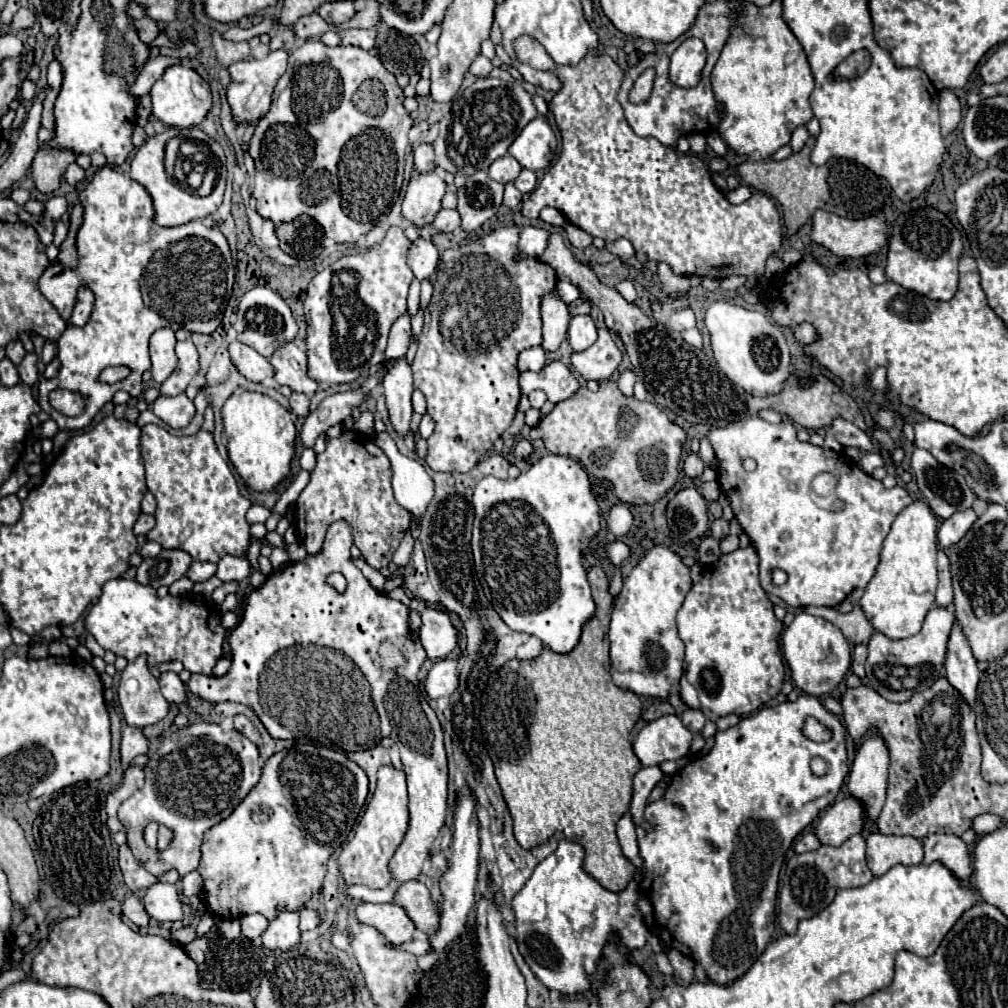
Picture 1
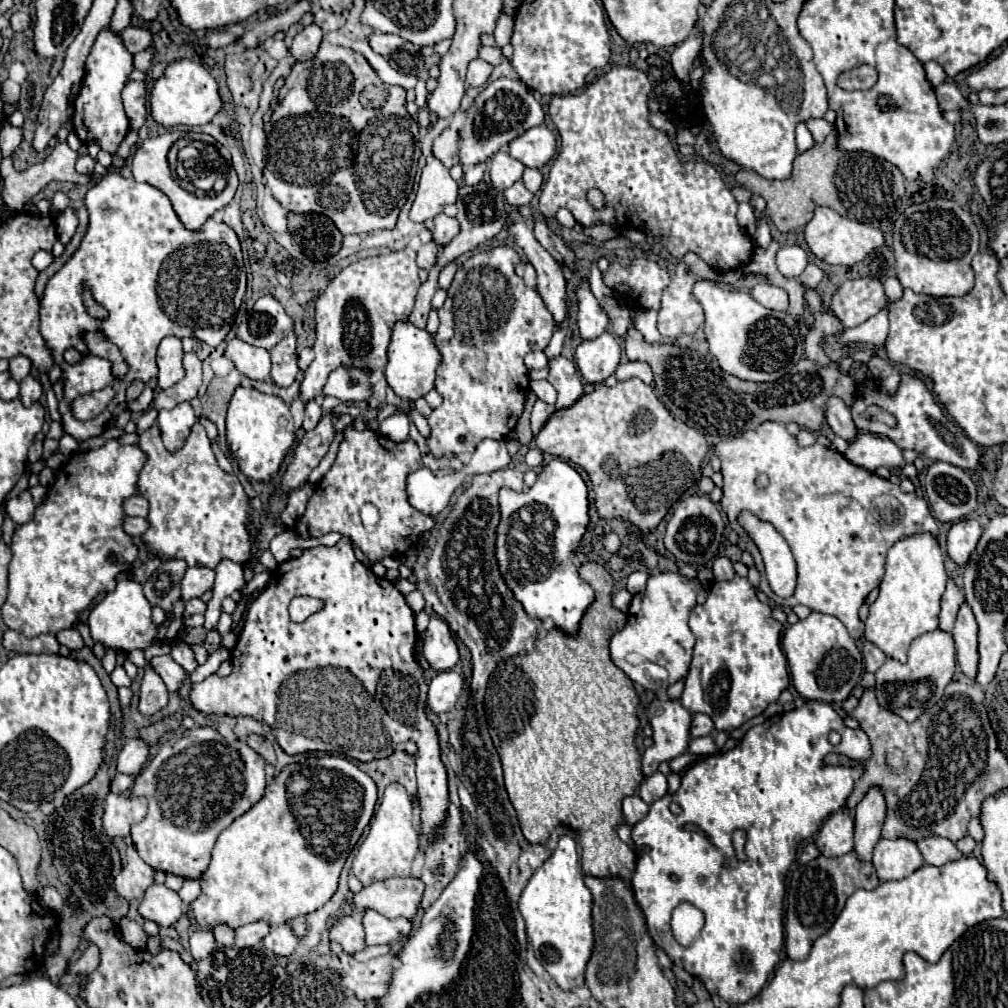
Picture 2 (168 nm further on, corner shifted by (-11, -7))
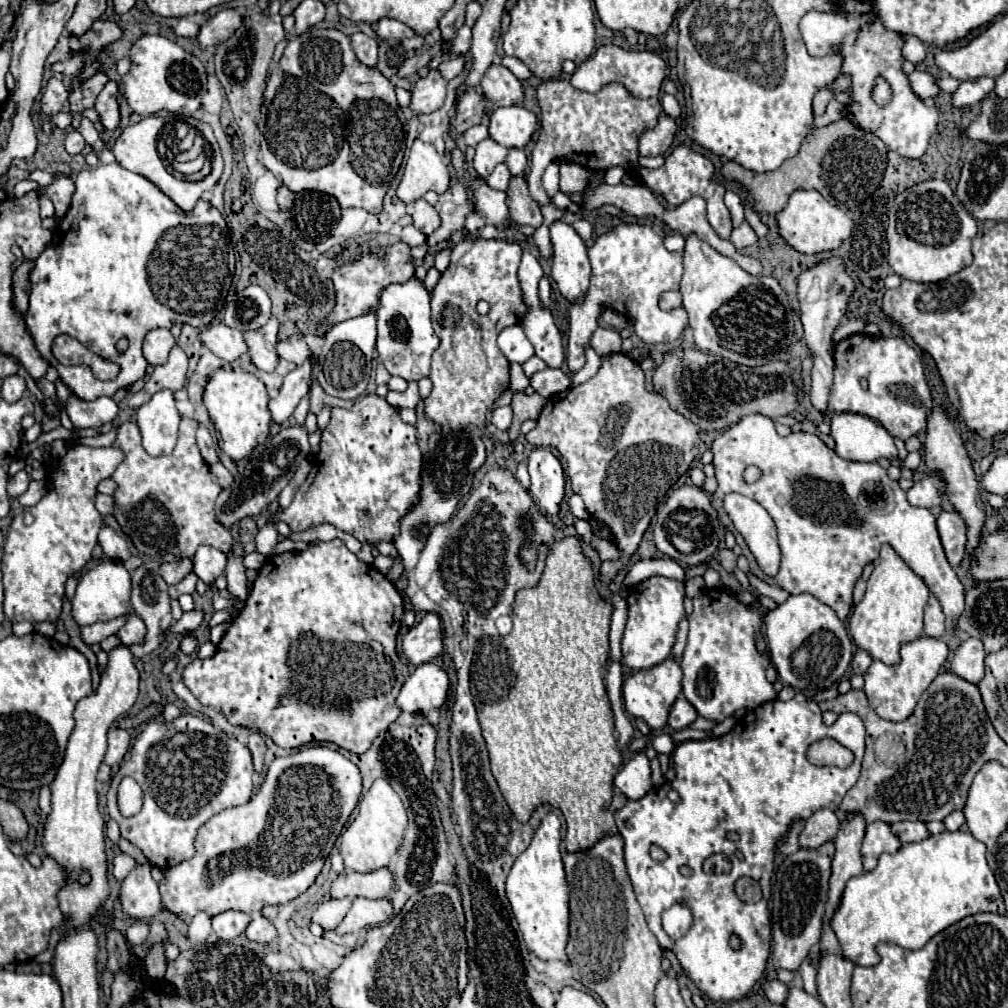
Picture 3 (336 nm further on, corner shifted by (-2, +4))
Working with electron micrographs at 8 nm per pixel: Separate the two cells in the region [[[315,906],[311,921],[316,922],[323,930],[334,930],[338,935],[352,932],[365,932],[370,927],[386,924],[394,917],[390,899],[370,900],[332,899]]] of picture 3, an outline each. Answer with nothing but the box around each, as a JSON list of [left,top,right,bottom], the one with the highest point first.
[[311,897,352,930],[335,897,394,935]]

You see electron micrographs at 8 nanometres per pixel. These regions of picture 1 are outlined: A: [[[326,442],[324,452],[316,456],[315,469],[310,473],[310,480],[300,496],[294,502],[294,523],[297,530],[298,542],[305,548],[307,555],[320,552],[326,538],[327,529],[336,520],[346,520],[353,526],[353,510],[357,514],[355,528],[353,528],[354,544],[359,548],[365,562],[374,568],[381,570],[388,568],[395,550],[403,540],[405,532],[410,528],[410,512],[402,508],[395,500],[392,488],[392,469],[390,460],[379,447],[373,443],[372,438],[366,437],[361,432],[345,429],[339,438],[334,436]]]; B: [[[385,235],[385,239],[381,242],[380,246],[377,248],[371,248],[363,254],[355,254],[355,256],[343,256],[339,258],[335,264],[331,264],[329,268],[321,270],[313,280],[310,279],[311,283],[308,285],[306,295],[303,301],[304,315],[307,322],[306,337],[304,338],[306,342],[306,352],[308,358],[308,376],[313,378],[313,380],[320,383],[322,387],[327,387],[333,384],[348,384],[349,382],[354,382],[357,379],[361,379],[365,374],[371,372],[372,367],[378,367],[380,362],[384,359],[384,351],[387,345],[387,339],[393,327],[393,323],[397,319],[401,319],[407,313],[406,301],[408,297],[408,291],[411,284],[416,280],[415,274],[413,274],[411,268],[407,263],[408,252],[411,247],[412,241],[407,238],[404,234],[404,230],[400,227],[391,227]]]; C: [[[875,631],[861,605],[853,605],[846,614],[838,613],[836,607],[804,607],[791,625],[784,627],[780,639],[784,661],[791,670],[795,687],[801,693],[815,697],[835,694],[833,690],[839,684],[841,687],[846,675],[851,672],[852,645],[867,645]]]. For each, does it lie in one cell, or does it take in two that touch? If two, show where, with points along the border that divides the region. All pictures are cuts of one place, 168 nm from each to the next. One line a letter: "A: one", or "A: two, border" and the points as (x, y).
A: one
B: one
C: two, border (804, 611), (831, 621), (852, 644)

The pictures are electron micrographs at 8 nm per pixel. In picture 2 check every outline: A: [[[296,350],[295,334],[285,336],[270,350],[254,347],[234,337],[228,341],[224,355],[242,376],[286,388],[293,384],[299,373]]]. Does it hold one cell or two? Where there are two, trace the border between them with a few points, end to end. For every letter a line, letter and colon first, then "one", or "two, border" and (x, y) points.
A: two, border (269, 350), (269, 376), (271, 381)

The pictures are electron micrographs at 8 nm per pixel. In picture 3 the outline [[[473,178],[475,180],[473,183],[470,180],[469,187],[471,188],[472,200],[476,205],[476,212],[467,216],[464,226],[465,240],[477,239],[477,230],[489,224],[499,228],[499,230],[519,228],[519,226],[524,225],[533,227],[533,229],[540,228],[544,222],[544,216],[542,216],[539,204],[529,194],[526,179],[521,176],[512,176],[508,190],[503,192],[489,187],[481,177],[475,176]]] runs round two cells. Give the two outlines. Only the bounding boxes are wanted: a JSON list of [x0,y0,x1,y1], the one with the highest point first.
[[465,177,519,240],[506,176,544,228]]

